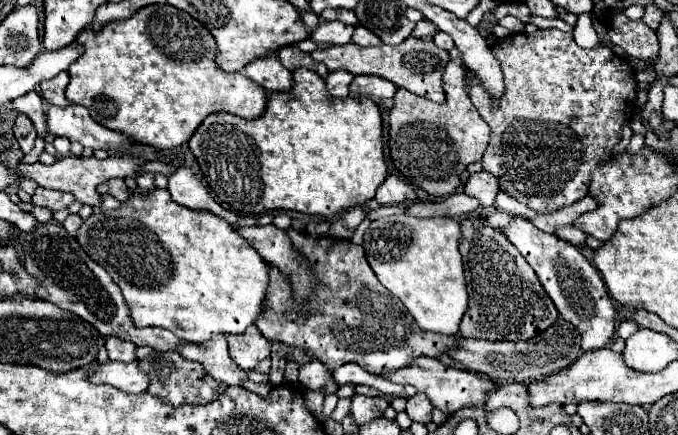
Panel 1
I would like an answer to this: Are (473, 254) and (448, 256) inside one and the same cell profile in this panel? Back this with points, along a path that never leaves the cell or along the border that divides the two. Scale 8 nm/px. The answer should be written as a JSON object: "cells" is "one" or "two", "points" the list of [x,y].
{"cells":"two","points":[[458,335],[461,321],[469,308],[463,258],[459,251],[459,245],[463,238],[460,220]]}

